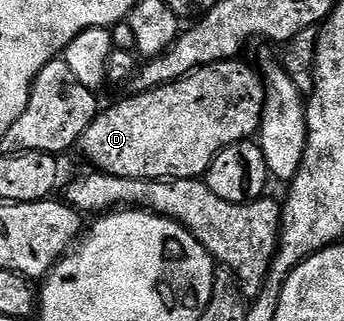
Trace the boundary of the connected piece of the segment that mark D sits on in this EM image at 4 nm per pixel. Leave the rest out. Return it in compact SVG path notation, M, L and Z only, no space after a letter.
M232 60L229 62L214 62L208 66L203 66L199 70L194 70L192 74L188 74L186 78L178 78L176 82L170 82L164 86L158 86L155 90L144 90L142 92L132 93L132 98L123 98L120 102L115 102L111 107L100 109L96 114L93 124L89 124L89 128L85 128L85 132L78 140L78 149L83 149L83 154L92 162L96 171L112 174L113 176L121 176L122 178L198 178L202 179L206 175L209 164L213 164L213 160L217 156L217 152L221 152L225 148L229 148L229 144L237 144L254 139L259 133L259 125L263 119L263 105L265 104L265 96L267 95L265 83L261 77L260 71L255 70L251 66L246 66L243 60Z

